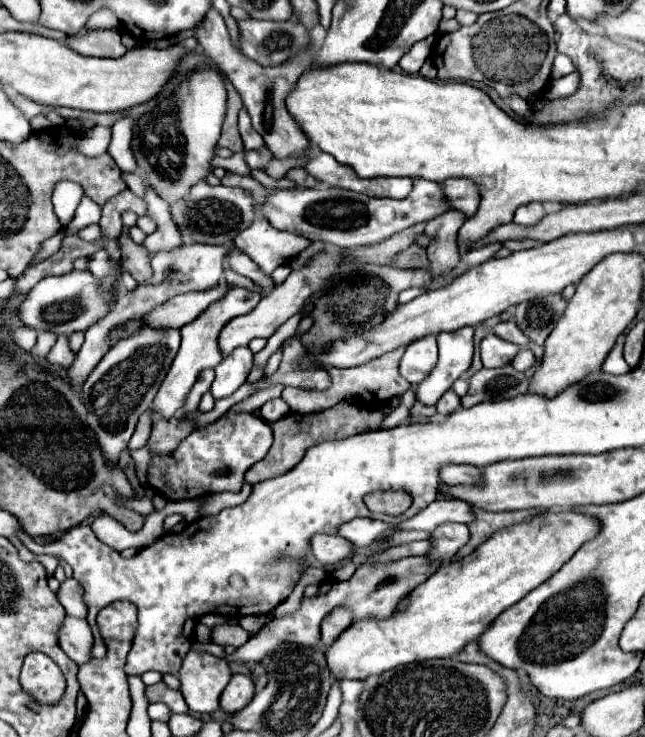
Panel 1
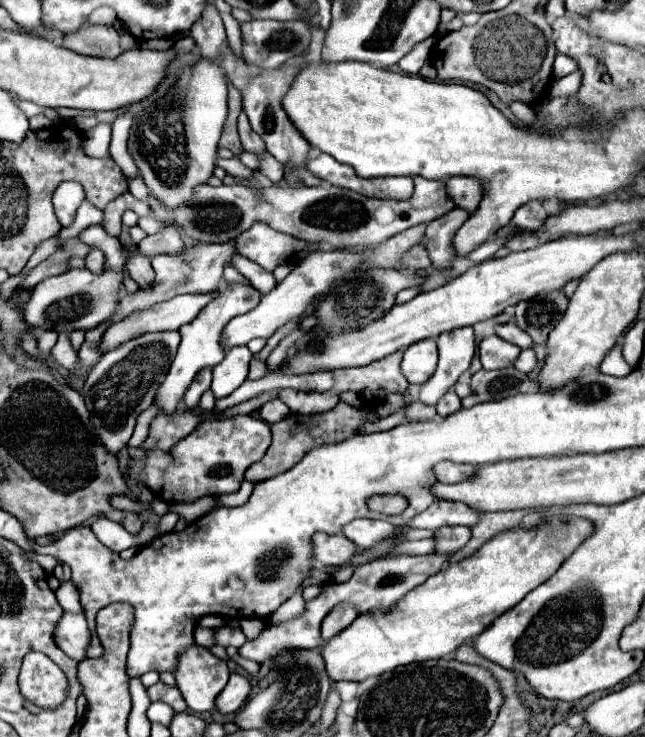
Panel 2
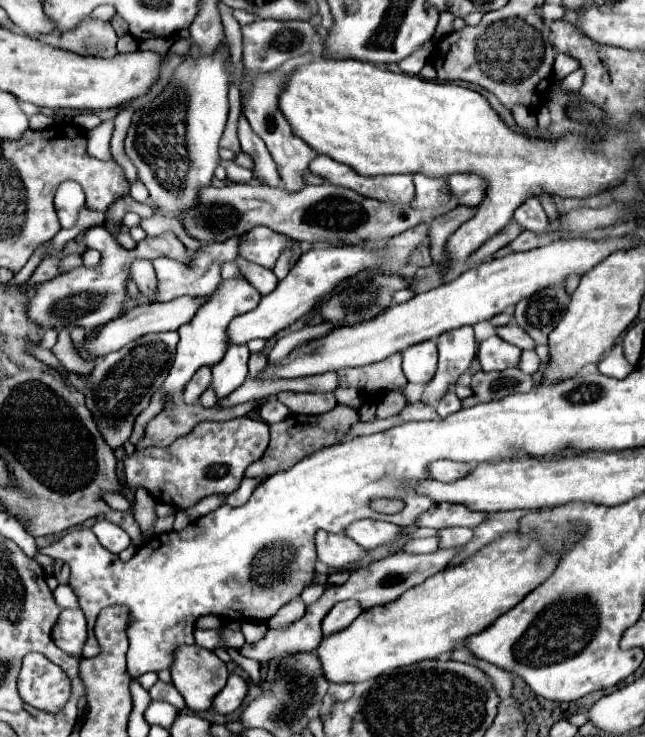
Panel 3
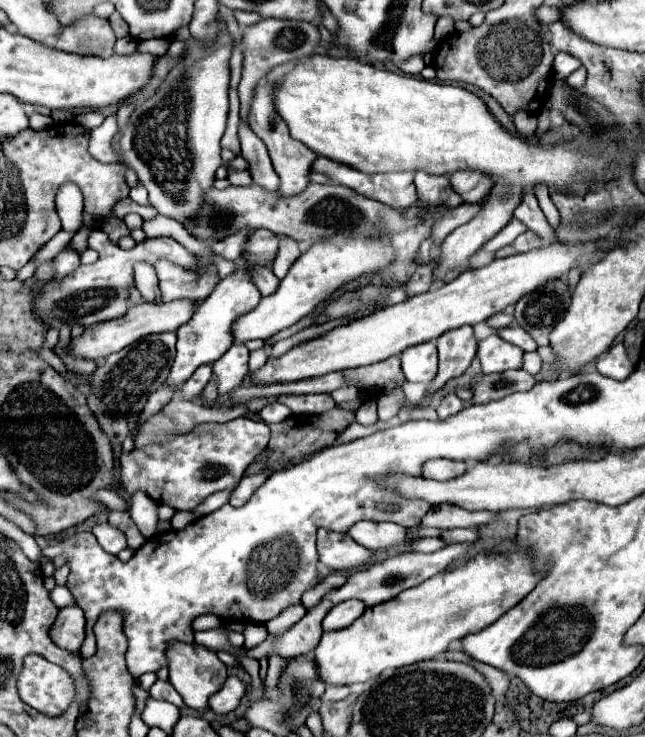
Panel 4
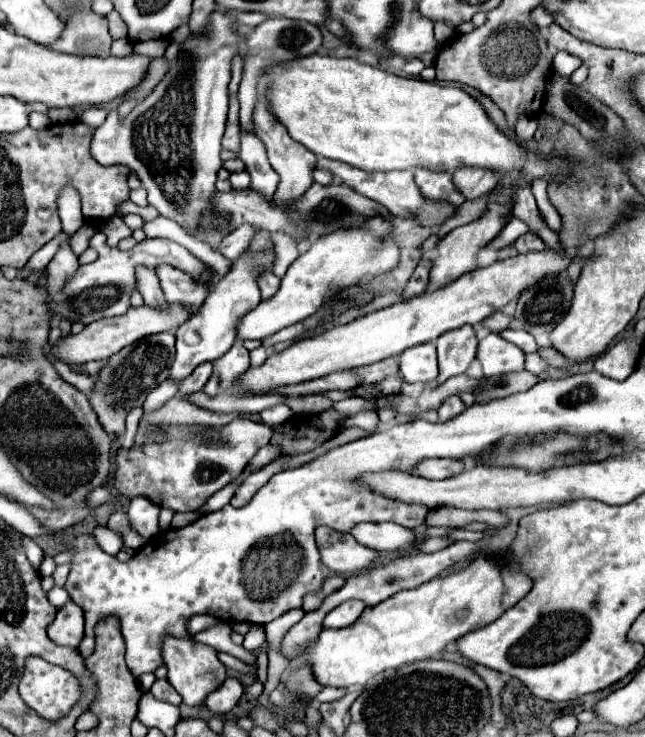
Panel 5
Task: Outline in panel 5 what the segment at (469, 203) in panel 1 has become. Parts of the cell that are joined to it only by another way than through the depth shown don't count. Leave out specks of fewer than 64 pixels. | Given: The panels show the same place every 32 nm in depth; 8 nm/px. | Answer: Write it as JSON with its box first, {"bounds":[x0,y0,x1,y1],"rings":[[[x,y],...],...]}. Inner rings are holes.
{"bounds":[454,166,502,200],"rings":[[[462,166],[454,170],[454,184],[458,192],[462,192],[468,200],[474,200],[492,192],[492,188],[498,186],[500,178],[502,178],[500,172],[494,172],[490,168]]]}

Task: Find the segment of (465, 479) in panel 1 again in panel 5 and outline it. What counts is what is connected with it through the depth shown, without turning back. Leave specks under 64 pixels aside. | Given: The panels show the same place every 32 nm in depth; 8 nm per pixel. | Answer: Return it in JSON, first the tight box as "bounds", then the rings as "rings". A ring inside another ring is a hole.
{"bounds":[412,458,464,480],"rings":[[[424,458],[416,464],[416,468],[412,470],[412,474],[422,476],[422,478],[430,478],[430,480],[444,480],[450,478],[458,472],[464,470],[464,462],[462,460],[452,460],[452,458]]]}

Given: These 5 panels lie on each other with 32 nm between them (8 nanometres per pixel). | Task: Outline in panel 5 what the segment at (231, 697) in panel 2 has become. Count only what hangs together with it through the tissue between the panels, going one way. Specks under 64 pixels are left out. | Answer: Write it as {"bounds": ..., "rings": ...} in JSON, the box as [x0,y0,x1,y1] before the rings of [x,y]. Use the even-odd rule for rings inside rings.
{"bounds":[204,678,244,714],"rings":[[[226,678],[226,682],[220,688],[216,688],[206,696],[204,706],[214,714],[226,714],[238,704],[242,694],[244,694],[242,684],[236,678]]]}

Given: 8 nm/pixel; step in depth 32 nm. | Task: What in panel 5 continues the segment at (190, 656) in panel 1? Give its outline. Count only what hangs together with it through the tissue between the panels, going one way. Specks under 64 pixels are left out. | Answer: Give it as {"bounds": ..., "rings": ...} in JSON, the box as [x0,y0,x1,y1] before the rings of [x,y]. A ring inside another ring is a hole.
{"bounds":[162,636,226,706],"rings":[[[166,636],[162,642],[162,658],[164,666],[168,668],[168,682],[176,688],[188,706],[202,706],[202,700],[226,680],[226,668],[218,660],[216,650],[196,642],[194,638],[186,640],[178,636]]]}

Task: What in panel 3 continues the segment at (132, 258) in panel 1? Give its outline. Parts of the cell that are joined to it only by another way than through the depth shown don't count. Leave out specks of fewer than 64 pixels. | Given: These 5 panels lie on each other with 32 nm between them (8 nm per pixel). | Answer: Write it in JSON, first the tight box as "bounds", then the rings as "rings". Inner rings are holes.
{"bounds":[132,260,156,296],"rings":[[[136,260],[136,264],[132,264],[132,280],[144,296],[152,296],[156,292],[156,272],[152,262]]]}

